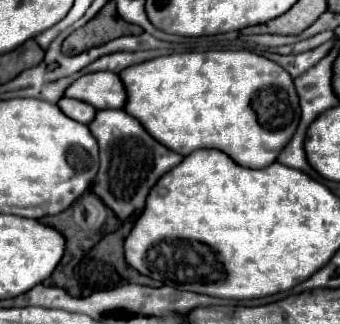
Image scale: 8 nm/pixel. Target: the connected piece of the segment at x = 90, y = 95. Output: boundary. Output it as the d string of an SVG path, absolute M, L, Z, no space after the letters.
M114 72L84 74L66 88L64 96L88 102L96 110L124 108L126 104L126 90L122 86L120 76Z

